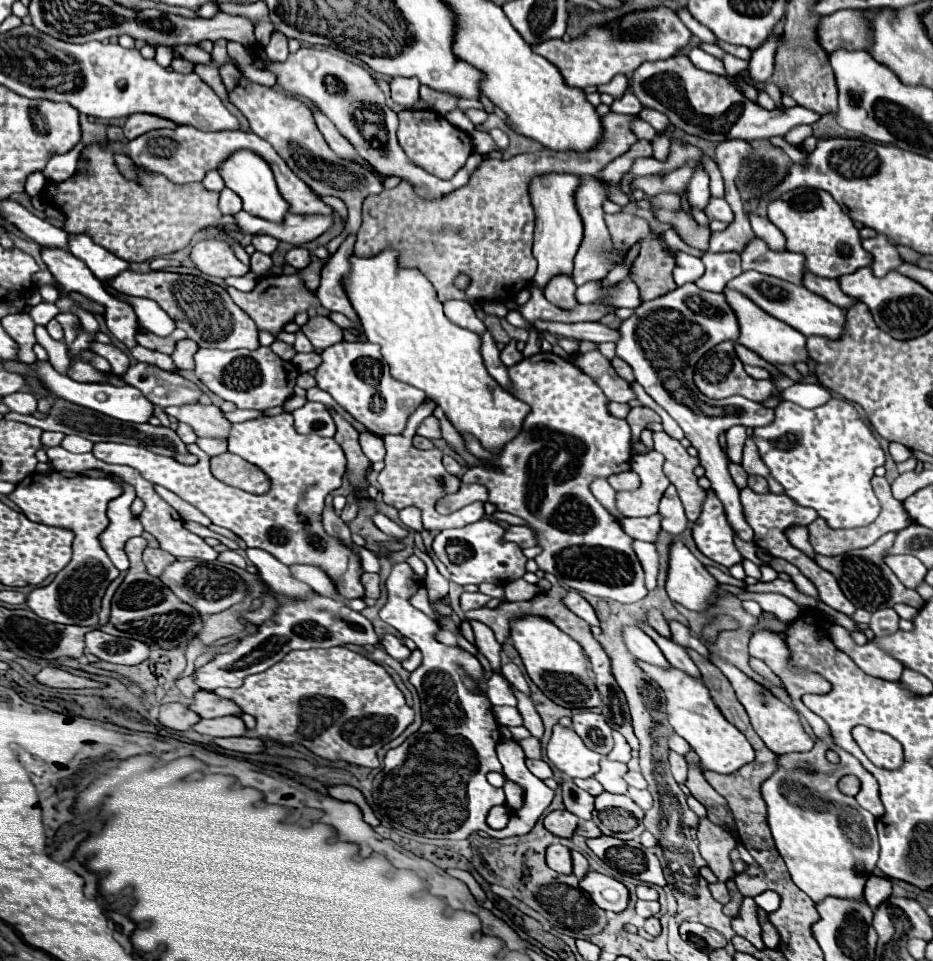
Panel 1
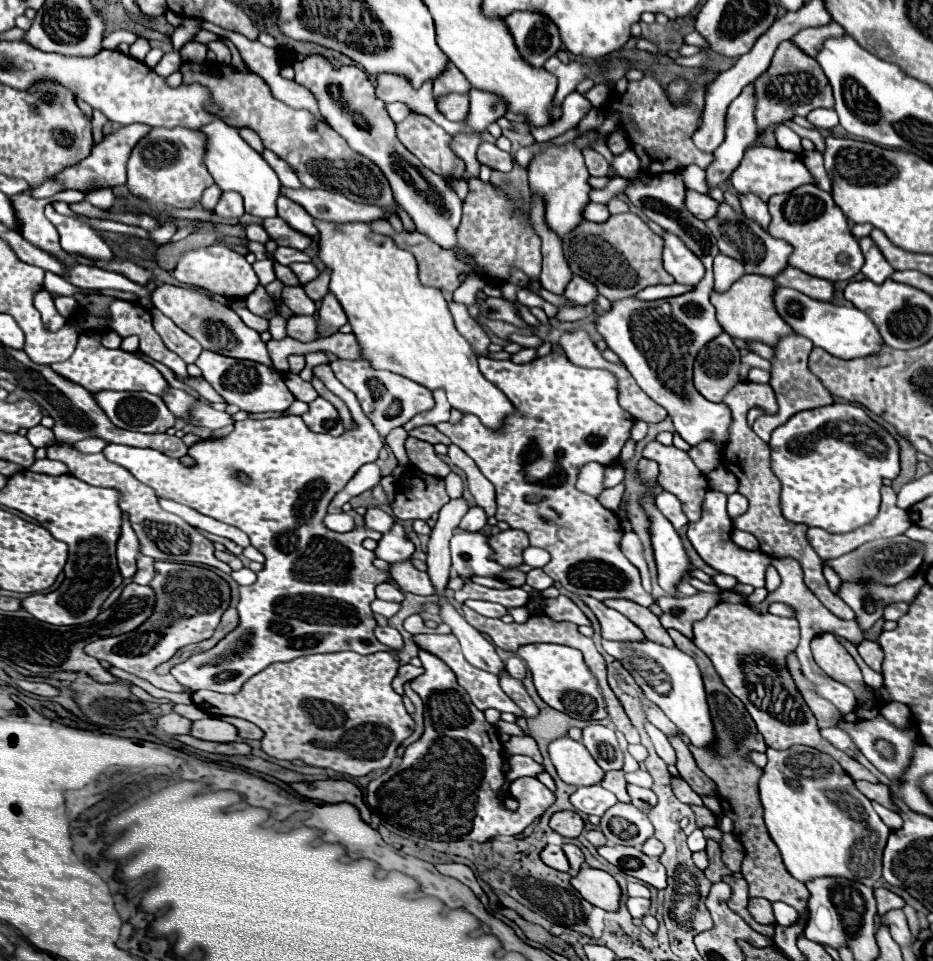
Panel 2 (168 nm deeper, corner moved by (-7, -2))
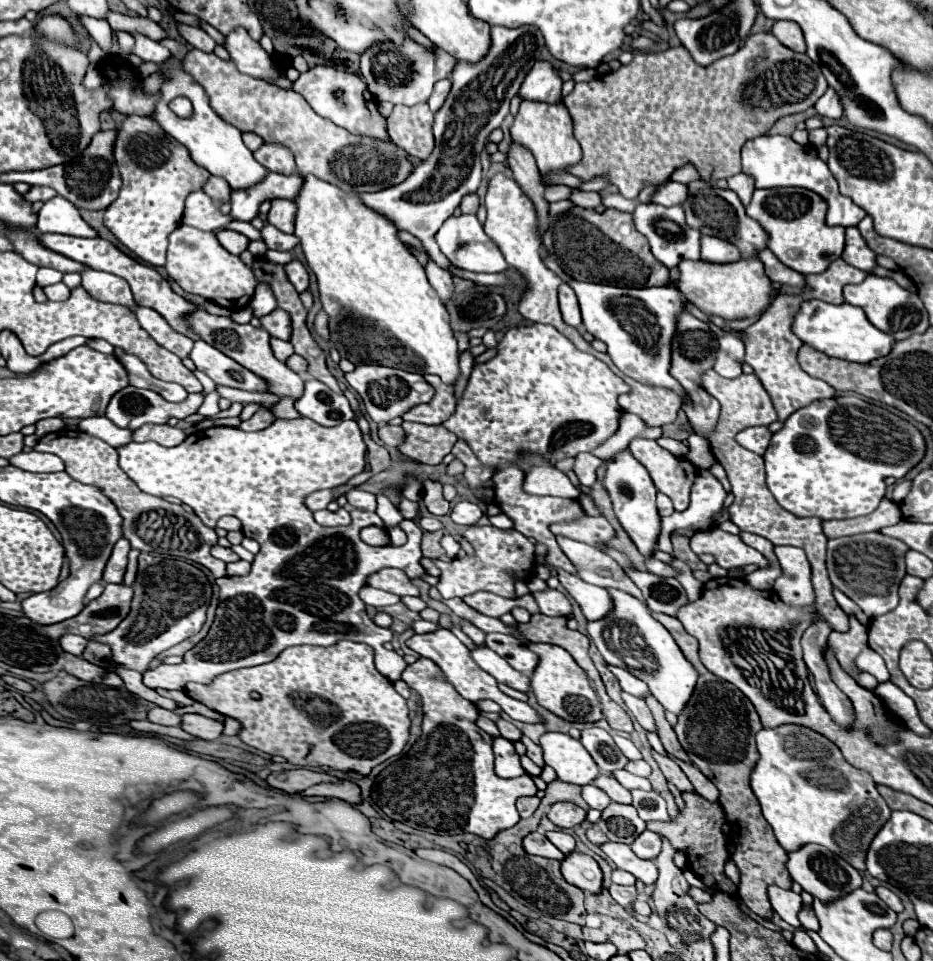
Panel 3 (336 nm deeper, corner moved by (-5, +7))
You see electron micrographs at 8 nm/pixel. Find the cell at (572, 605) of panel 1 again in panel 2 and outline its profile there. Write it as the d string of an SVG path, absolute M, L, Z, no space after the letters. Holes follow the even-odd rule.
M558 596L554 600L542 600L542 608L552 620L566 620L566 622L574 622L578 626L580 624L590 626L590 620L568 596Z

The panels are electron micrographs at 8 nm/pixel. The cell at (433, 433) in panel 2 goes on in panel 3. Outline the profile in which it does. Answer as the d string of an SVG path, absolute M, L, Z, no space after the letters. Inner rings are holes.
M404 421L402 429L408 439L398 445L398 451L426 465L440 465L458 439L452 431L446 431L446 427L442 425L422 425Z

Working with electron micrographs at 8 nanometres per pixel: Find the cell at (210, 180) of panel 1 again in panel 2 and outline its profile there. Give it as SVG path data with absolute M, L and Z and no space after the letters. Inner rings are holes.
M212 184L210 188L204 190L204 194L202 194L202 204L204 204L206 208L214 208L216 202L220 200L220 196L222 196L222 190L220 190L216 184Z

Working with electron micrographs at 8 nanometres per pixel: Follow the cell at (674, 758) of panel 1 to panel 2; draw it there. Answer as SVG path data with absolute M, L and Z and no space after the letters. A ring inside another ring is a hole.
M650 722L646 724L646 732L648 732L648 736L650 736L650 740L652 740L652 744L654 744L654 748L656 748L656 754L666 762L666 764L676 764L676 752L674 752L674 748L672 748L672 744L670 744L670 740L656 728L656 726L652 726Z

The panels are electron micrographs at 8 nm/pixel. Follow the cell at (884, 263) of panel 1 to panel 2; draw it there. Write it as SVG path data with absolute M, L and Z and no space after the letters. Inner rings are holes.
M868 236L862 238L860 248L862 248L862 254L866 258L866 262L862 266L862 274L868 280L880 284L880 282L884 282L886 278L892 276L894 268L888 264L888 260L884 260L884 254L876 248L876 244L872 244L872 238L868 238Z

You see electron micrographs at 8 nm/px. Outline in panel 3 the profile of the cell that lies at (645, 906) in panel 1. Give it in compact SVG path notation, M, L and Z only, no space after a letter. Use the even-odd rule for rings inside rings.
M610 885L610 895L612 895L612 899L614 901L618 901L622 907L626 907L626 905L632 905L634 901L636 901L636 887L622 887L622 885Z

